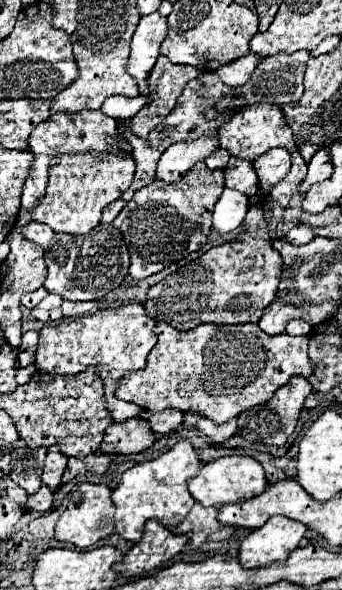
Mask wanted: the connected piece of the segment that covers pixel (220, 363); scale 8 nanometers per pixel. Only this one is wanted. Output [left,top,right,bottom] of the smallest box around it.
[117,322,313,424]

